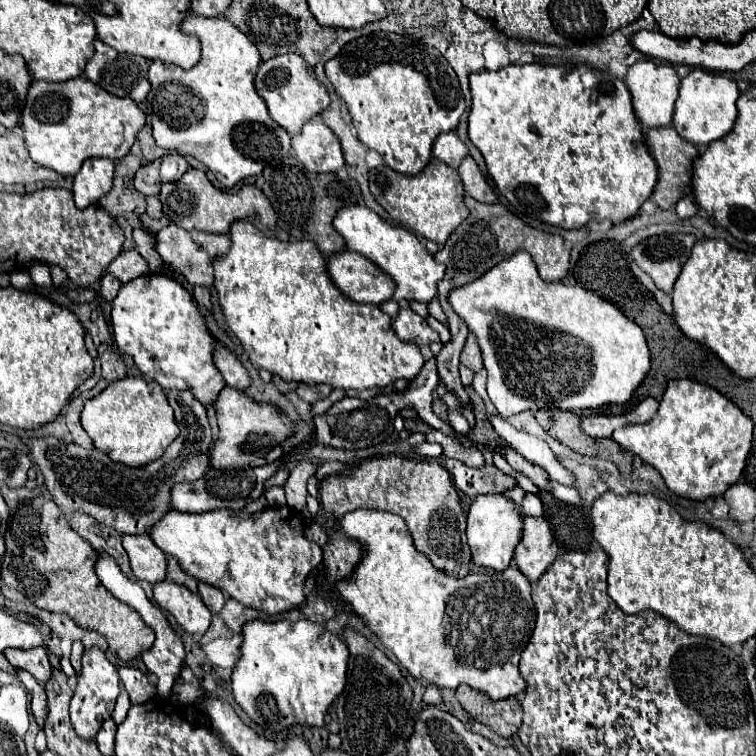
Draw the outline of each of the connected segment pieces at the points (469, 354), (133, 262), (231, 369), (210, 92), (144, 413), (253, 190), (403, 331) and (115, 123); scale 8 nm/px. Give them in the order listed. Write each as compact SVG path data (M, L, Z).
M473 334L467 336L467 342L465 342L465 348L461 352L461 364L465 364L467 368L471 368L473 372L481 370L483 368L483 358L481 358L481 348L477 344L477 338Z
M127 250L127 252L121 252L121 256L107 266L107 272L117 276L123 284L127 284L137 276L149 274L149 266L143 260L143 256L139 256L137 250Z
M219 346L215 350L215 364L221 370L227 386L237 388L237 390L247 390L251 384L249 372L243 368L243 364L227 350L227 346Z
M191 14L191 18L185 24L181 24L181 28L185 30L185 34L195 34L201 38L203 54L199 64L189 70L163 64L161 60L155 60L151 64L149 80L153 88L145 102L145 112L153 126L153 138L157 146L165 150L175 150L183 156L195 156L215 174L215 178L225 188L233 188L239 180L261 174L267 164L287 158L291 152L291 136L285 128L273 122L265 100L257 94L255 74L261 64L261 56L257 46L245 34L241 34L241 30L235 24L231 24L223 16L205 18Z
M141 376L115 380L101 394L87 400L81 412L81 424L99 450L125 466L143 466L161 458L165 448L179 434L167 392L153 380Z
M189 168L181 180L177 180L177 184L165 184L161 188L159 200L163 202L163 212L165 216L177 224L179 228L185 230L203 230L203 232L215 232L215 234L229 234L229 228L235 220L243 220L253 216L259 218L263 226L267 228L275 228L275 212L271 208L271 202L265 198L265 194L251 184L245 184L239 194L227 194L223 190L217 190L209 178L205 176L203 170L197 168Z
M401 308L399 316L393 320L393 328L403 340L411 340L417 346L429 344L429 342L439 342L439 334L427 324L423 316L413 312L411 308Z
M79 76L67 82L45 82L45 80L35 80L29 88L27 102L23 108L21 116L21 130L25 134L27 150L29 156L47 168L53 168L55 172L63 176L75 176L87 158L111 158L119 160L129 154L137 132L145 126L145 112L131 100L131 98L119 98L109 92L105 92L101 86L89 82L87 78Z

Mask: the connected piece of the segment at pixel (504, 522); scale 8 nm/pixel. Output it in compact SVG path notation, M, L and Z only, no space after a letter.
M503 494L477 496L473 500L467 512L467 540L469 540L473 562L477 566L505 570L513 558L515 546L521 542L521 534L523 534L523 520L513 500L509 500Z

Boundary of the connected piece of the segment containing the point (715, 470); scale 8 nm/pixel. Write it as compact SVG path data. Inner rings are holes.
M671 380L659 412L645 424L617 428L613 440L657 468L677 496L707 500L721 496L739 480L751 450L753 426L753 420L715 388L695 380Z

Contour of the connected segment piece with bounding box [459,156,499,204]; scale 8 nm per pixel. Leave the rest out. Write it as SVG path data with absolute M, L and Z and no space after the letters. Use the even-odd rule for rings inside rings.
M471 156L465 158L465 162L459 166L459 176L463 180L463 186L465 190L475 198L475 200L481 200L481 202L487 202L487 204L495 204L499 202L495 192L491 190L491 186L487 184L485 176L481 174L479 166L475 164L475 160Z

